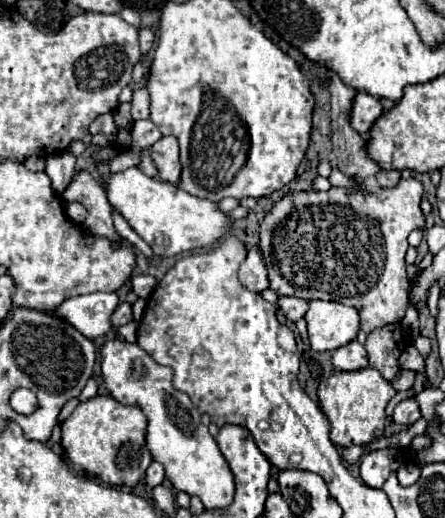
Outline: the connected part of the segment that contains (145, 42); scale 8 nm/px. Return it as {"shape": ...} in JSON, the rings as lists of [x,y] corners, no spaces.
{"shape":[[[152,27],[140,29],[140,49],[142,49],[142,53],[148,53],[152,49],[154,39],[156,39],[156,31]]]}

